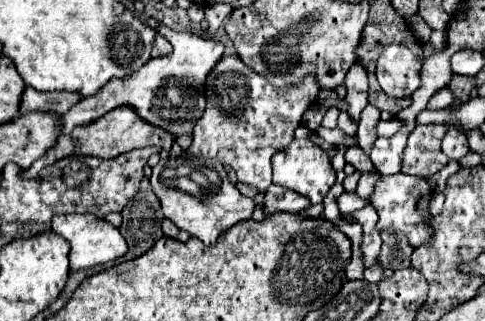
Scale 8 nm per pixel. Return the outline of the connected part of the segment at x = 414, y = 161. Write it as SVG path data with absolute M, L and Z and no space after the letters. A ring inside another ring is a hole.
M418 125L408 137L406 149L414 151L414 155L404 155L402 173L420 175L426 179L438 173L446 165L440 149L446 131L446 125Z

